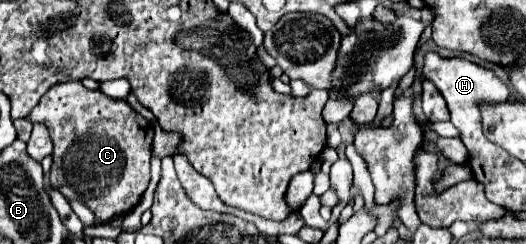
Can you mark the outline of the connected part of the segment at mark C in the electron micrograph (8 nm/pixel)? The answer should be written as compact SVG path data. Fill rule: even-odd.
M63 82L49 88L27 118L31 124L45 124L53 140L51 188L87 204L97 224L123 216L139 204L149 186L153 128L127 102L87 90L81 82Z

